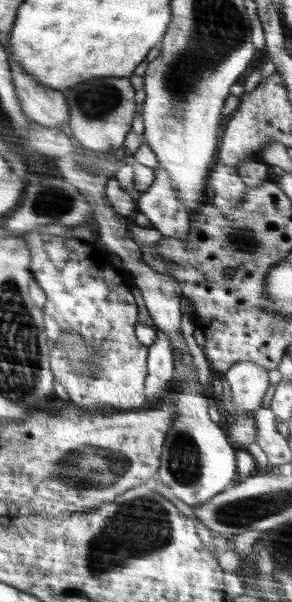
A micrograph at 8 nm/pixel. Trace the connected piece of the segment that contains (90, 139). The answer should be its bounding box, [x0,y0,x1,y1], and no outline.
[63,77,137,155]

